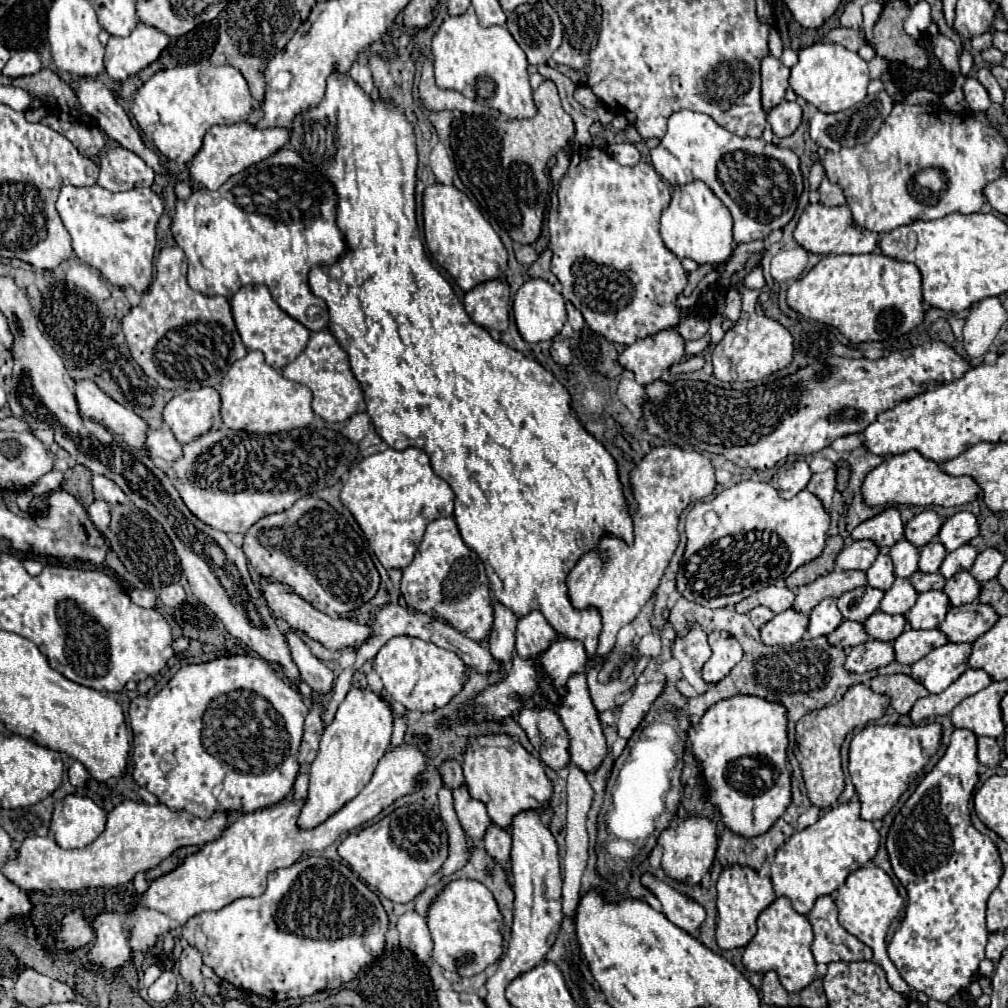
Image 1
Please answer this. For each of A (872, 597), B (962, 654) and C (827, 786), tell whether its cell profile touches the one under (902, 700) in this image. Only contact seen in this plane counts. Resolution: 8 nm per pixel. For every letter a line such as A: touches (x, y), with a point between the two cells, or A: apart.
A: apart
B: touches (920, 682)
C: touches (880, 693)

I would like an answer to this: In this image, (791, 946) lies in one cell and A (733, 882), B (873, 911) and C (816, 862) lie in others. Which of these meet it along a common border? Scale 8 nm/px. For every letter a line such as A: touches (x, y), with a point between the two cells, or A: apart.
A: touches (756, 920)
B: apart
C: touches (791, 905)

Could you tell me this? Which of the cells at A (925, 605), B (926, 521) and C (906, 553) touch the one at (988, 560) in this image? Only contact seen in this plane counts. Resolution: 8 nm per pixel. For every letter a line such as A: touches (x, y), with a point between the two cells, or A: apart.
A: apart
B: apart
C: apart

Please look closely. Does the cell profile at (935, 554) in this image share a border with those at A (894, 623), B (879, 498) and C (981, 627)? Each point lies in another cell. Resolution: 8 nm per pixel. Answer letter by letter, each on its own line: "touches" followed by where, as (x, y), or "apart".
A: apart
B: apart
C: apart

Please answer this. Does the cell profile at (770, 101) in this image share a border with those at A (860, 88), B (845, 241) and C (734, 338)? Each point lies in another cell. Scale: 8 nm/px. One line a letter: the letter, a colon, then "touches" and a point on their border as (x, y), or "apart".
A: touches (789, 77)
B: apart
C: apart

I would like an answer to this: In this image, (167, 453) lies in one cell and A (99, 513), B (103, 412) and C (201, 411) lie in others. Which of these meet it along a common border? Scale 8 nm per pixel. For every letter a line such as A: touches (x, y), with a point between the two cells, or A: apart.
A: apart
B: touches (145, 440)
C: touches (173, 433)

